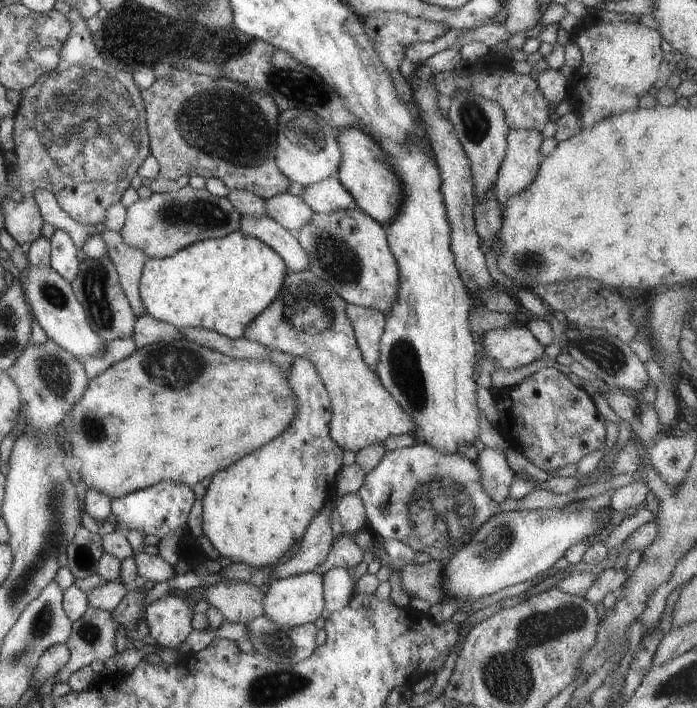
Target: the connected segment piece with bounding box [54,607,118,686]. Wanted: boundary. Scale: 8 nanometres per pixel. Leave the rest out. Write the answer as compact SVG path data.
M89 607L79 620L73 622L66 643L70 660L55 675L56 683L68 683L69 677L96 660L103 663L117 654L118 626L110 611Z

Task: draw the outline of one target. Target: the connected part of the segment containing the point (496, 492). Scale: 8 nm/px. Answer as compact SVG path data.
M487 447L479 452L476 464L482 474L482 480L480 480L482 488L490 494L492 500L497 503L504 502L515 480L515 472L506 461L504 452Z

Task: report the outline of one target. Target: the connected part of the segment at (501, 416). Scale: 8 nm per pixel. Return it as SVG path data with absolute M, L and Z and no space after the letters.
M542 368L520 383L502 387L493 395L493 399L498 411L498 432L510 442L512 449L521 452L528 461L546 472L567 464L577 464L605 442L606 417L602 416L593 398L582 387L572 384L566 374L555 368Z

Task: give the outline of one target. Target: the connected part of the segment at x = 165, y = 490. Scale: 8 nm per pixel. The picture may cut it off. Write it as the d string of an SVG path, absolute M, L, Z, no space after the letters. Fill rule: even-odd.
M170 481L149 485L136 490L127 496L111 500L111 512L116 516L120 530L126 534L137 530L143 537L154 535L159 539L168 534L179 532L187 527L188 513L194 504L195 496L192 487L173 484Z

